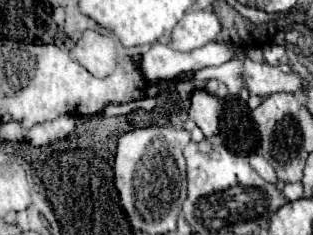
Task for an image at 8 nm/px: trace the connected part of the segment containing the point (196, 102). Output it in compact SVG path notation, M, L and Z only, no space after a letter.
M195 91L191 97L189 117L197 123L197 127L203 131L205 137L213 137L219 131L219 111L221 103L215 95L209 95L207 91Z

